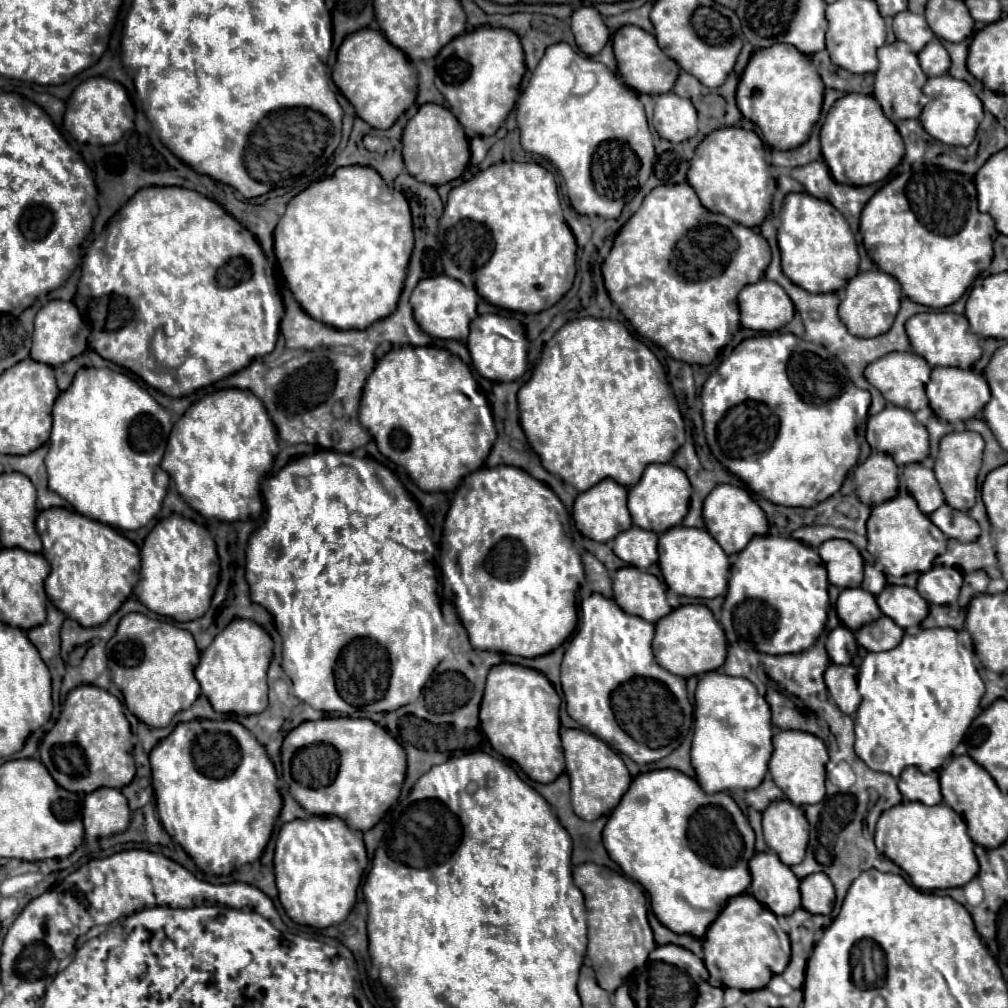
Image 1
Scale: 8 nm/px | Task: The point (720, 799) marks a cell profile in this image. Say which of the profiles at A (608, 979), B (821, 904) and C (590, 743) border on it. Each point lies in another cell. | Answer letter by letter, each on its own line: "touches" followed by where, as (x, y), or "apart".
A: touches (639, 884)
B: apart
C: touches (622, 796)

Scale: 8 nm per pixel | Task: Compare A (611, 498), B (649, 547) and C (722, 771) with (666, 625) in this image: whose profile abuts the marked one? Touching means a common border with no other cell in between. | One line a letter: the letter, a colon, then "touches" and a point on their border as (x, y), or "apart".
A: apart
B: apart
C: touches (710, 671)

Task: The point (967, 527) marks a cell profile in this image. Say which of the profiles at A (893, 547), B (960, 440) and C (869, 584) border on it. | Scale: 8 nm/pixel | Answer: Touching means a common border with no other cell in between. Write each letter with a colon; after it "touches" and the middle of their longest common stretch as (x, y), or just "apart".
A: touches (937, 527)
B: touches (955, 507)
C: apart

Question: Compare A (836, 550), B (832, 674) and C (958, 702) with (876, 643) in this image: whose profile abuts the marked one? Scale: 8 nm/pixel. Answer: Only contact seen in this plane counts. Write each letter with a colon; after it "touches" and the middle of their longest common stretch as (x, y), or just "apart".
A: apart
B: apart
C: touches (887, 649)

